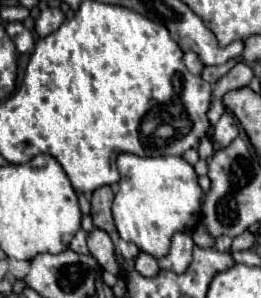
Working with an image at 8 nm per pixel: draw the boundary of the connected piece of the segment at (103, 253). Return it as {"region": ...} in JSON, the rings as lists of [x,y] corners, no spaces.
{"region":[[[93,227],[89,233],[87,233],[87,245],[89,245],[89,251],[91,255],[97,259],[97,263],[117,275],[119,273],[119,263],[115,259],[115,253],[113,253],[113,243],[111,243],[111,237],[103,231],[103,229],[97,229]]]}

